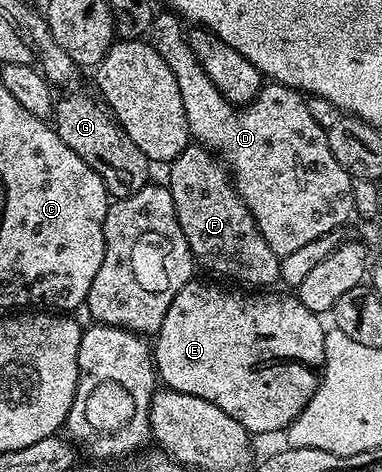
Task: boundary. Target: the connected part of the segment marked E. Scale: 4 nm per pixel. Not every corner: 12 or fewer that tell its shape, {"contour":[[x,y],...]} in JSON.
{"contour":[[192,279],[153,345],[170,390],[248,434],[318,387],[326,328],[298,296]]}

